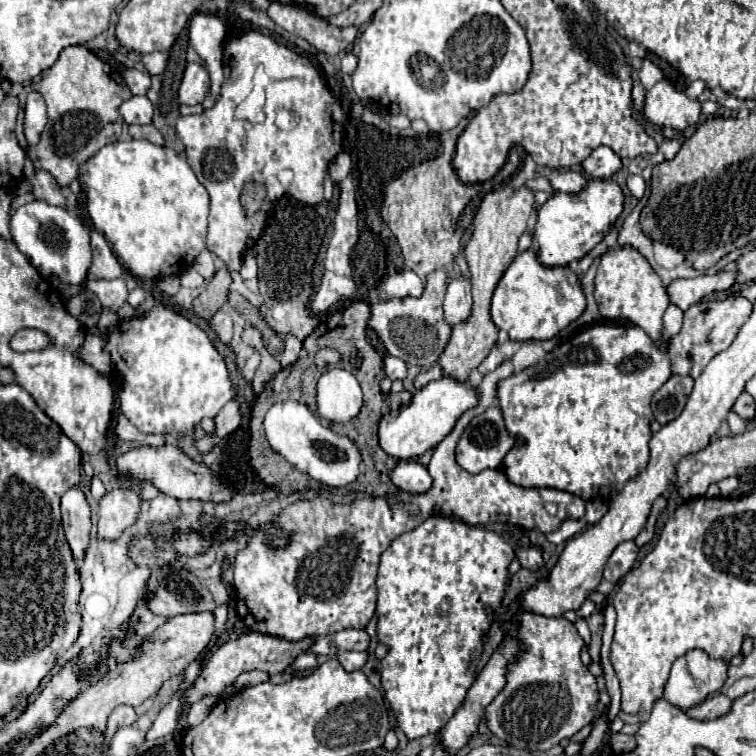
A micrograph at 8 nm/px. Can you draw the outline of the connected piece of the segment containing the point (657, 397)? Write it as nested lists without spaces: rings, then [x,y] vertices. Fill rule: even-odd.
[[[672,374],[670,380],[662,384],[662,388],[652,398],[652,412],[654,418],[660,424],[672,422],[676,416],[680,416],[690,392],[692,392],[694,380],[690,376],[678,376]]]

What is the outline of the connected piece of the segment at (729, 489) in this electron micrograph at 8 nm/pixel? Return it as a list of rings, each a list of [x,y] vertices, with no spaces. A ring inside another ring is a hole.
[[[737,476],[728,477],[718,482],[718,488],[720,488],[722,496],[728,496],[728,494],[732,494],[732,492],[734,492],[738,486],[740,486],[740,480]]]

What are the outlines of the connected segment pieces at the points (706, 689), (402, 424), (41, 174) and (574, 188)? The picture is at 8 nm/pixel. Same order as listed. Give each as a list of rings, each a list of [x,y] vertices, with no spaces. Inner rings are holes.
[[[690,650],[674,662],[664,698],[680,710],[698,706],[708,694],[722,688],[726,672],[728,664],[724,660],[714,660],[702,650]]]
[[[442,376],[438,380],[432,380],[418,394],[414,394],[410,404],[406,404],[396,412],[386,414],[380,420],[378,428],[380,446],[398,460],[418,458],[424,452],[432,450],[436,444],[440,444],[452,432],[458,418],[476,404],[478,404],[478,394],[468,380],[460,382],[454,376]]]
[[[36,170],[34,176],[30,178],[30,182],[32,182],[32,186],[34,186],[32,194],[34,194],[38,200],[44,200],[44,202],[48,202],[48,204],[52,204],[52,206],[66,206],[66,198],[62,196],[60,186],[56,184],[56,180],[54,180],[48,172]]]
[[[558,170],[550,176],[550,184],[556,192],[568,192],[568,194],[578,194],[586,186],[586,178],[580,172],[574,170]]]

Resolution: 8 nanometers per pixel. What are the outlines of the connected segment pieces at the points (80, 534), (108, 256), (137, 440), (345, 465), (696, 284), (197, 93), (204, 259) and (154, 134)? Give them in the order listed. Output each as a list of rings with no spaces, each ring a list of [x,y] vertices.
[[[78,486],[62,496],[62,526],[74,560],[82,562],[90,540],[90,506]]]
[[[92,230],[90,232],[90,246],[92,246],[92,266],[90,266],[90,274],[94,278],[102,278],[102,280],[114,280],[120,278],[124,268],[118,262],[118,258],[114,256],[112,248],[108,246],[106,238]]]
[[[118,416],[116,420],[116,436],[118,436],[118,448],[114,450],[114,456],[120,452],[126,452],[128,448],[134,448],[136,444],[164,444],[164,438],[158,434],[142,434],[126,416]]]
[[[296,400],[276,402],[266,413],[263,425],[266,439],[270,440],[272,448],[310,478],[328,484],[332,488],[346,486],[356,480],[358,464],[360,464],[358,448],[346,436],[338,436],[330,428],[322,426],[306,404],[300,404]]]
[[[724,270],[714,276],[698,276],[698,278],[680,278],[668,286],[670,302],[678,308],[686,310],[690,304],[700,302],[706,294],[714,290],[730,290],[736,282],[736,272]]]
[[[188,64],[180,90],[178,90],[178,102],[180,104],[200,104],[204,100],[204,96],[210,90],[210,78],[208,78],[208,70],[202,64]]]
[[[202,250],[200,254],[198,254],[198,258],[194,260],[194,268],[196,268],[196,272],[200,272],[206,280],[208,278],[212,278],[214,276],[214,256],[208,252],[208,250]]]
[[[132,124],[132,126],[128,128],[128,132],[130,132],[130,136],[136,138],[136,140],[148,140],[148,142],[152,142],[152,144],[156,144],[156,146],[162,146],[162,144],[164,144],[164,138],[162,138],[162,134],[154,128],[154,124],[146,124],[146,126]]]

